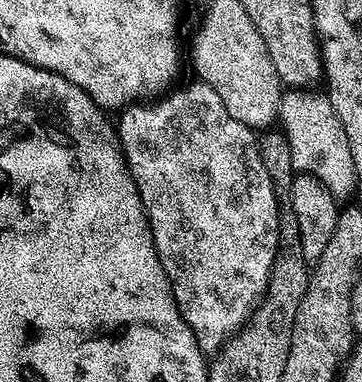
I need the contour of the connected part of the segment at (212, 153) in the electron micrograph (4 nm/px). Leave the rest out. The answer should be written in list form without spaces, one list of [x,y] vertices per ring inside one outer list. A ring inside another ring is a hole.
[[[193,80],[190,86],[181,86],[178,90],[172,90],[165,92],[170,92],[170,94],[162,93],[157,96],[162,96],[162,98],[157,98],[154,102],[138,100],[124,107],[119,114],[121,119],[116,119],[115,129],[121,140],[121,153],[125,156],[125,163],[129,165],[131,176],[139,188],[139,196],[149,221],[151,236],[155,240],[155,252],[159,256],[159,264],[163,264],[163,272],[169,281],[169,288],[173,293],[178,312],[193,334],[202,354],[213,356],[248,323],[254,311],[260,306],[265,291],[269,288],[273,263],[277,260],[279,247],[283,242],[281,236],[282,207],[279,205],[277,189],[273,186],[271,176],[267,176],[267,168],[263,165],[258,135],[249,127],[239,124],[239,120],[235,120],[235,116],[231,116],[231,112],[223,108],[223,100],[219,100],[219,92],[215,92],[215,88],[211,88],[200,80]]]

